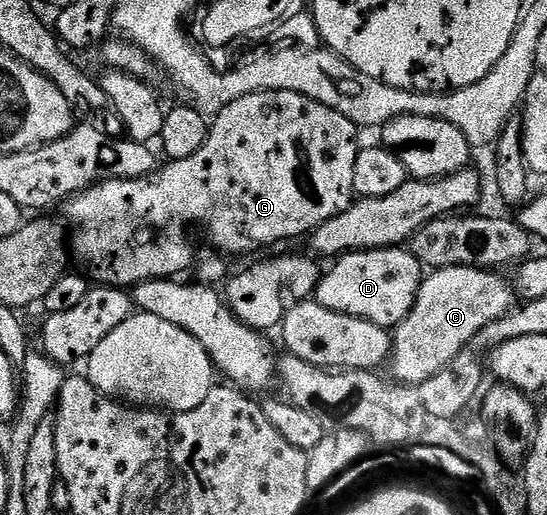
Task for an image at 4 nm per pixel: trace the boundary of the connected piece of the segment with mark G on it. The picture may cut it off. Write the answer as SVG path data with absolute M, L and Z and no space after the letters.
M257 91L229 103L221 113L213 116L209 128L210 132L204 141L204 145L200 145L200 149L196 149L196 153L192 153L192 157L167 162L165 164L167 167L159 166L150 175L145 175L139 179L109 179L103 183L96 183L93 187L89 187L87 191L82 191L79 195L72 195L66 200L64 210L66 210L67 220L65 219L65 222L67 224L75 223L78 226L78 240L75 243L73 240L72 243L73 262L75 259L83 267L79 268L95 284L133 289L140 283L148 282L149 279L178 277L181 276L178 275L181 271L188 270L190 266L191 270L195 266L196 258L194 259L194 243L190 240L189 233L186 232L189 227L199 227L216 246L223 247L227 251L227 253L225 252L227 256L246 255L249 251L258 251L261 247L270 247L273 243L282 243L285 239L294 239L297 235L309 236L321 223L328 222L329 219L336 217L341 211L350 208L350 204L355 198L354 174L356 173L356 157L360 150L360 144L358 144L360 128L352 121L348 121L348 117L344 117L344 113L336 113L336 109L328 109L328 105L324 105L320 101L312 101L312 97L304 97L300 93Z

